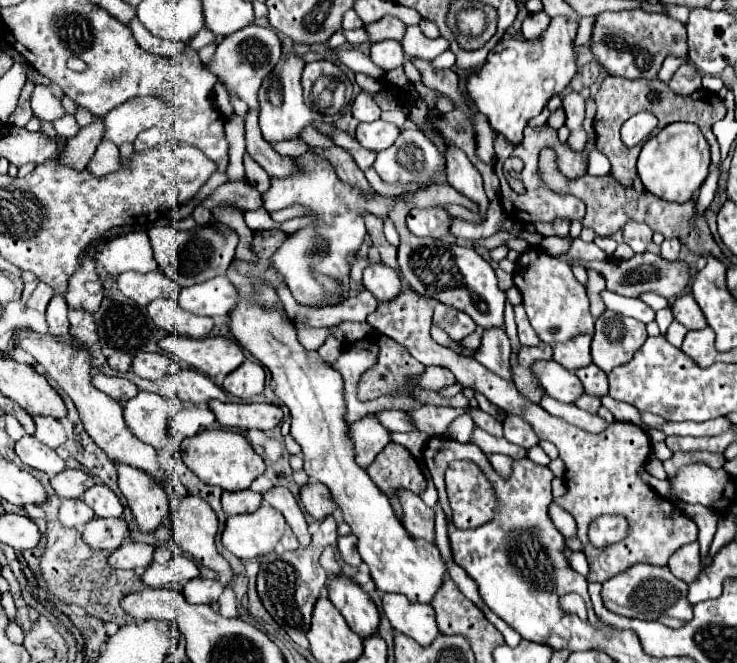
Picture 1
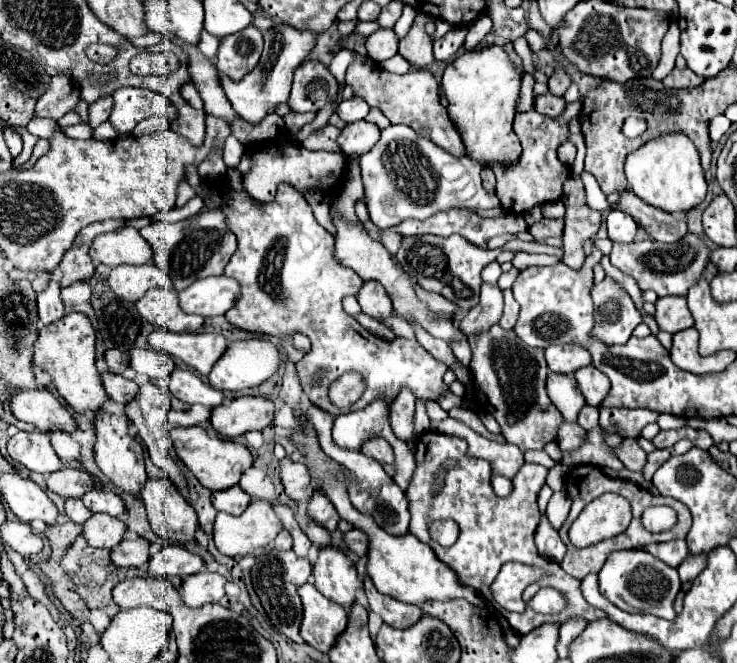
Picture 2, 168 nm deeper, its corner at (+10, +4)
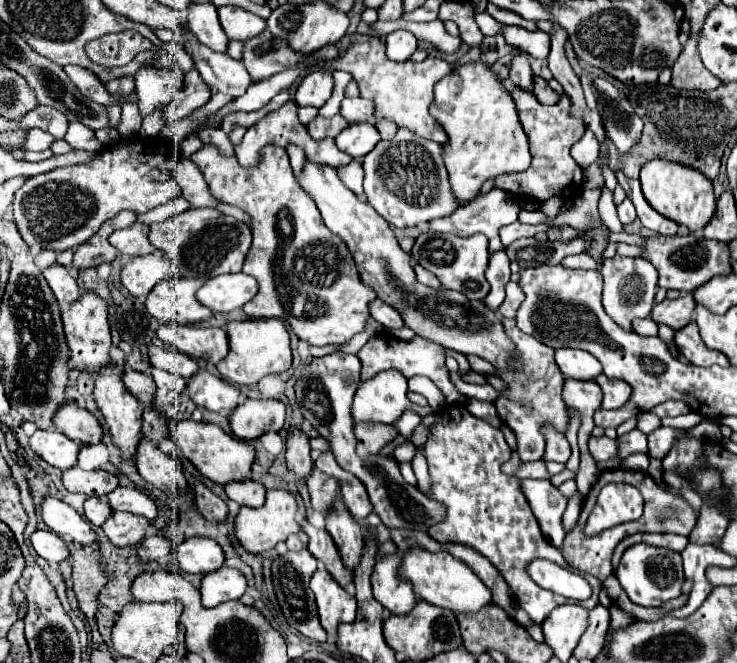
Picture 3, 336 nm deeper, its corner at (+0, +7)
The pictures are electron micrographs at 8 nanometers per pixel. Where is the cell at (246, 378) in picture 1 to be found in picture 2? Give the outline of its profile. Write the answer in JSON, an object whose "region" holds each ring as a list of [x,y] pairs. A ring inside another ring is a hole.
{"region":[[[247,340],[247,342],[231,342],[225,356],[213,366],[209,374],[209,384],[217,390],[245,390],[259,386],[269,376],[273,376],[279,368],[279,350],[275,344],[267,340]]]}

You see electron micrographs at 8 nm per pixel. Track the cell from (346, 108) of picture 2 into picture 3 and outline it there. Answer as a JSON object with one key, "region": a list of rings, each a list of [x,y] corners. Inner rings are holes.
{"region":[[[363,97],[343,99],[343,103],[341,103],[341,115],[343,115],[343,119],[349,125],[363,123],[363,121],[371,121],[373,119],[373,111],[375,111],[373,101],[363,99]]]}

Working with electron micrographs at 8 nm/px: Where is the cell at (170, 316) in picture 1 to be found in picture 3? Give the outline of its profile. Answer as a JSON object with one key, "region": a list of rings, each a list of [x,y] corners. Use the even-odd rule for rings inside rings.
{"region":[[[187,277],[159,281],[159,285],[155,285],[155,289],[151,289],[151,293],[147,295],[145,307],[161,323],[203,323],[213,315],[213,311],[201,305],[195,297],[201,285],[203,281]]]}

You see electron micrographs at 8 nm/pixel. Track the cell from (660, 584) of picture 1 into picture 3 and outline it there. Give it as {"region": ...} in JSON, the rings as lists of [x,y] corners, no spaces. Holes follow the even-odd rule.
{"region":[[[637,543],[623,553],[621,563],[617,567],[617,579],[623,587],[623,591],[627,593],[627,597],[635,605],[659,607],[661,603],[681,595],[681,585],[685,581],[681,555],[677,551],[671,551],[665,547],[653,547],[647,543]]]}

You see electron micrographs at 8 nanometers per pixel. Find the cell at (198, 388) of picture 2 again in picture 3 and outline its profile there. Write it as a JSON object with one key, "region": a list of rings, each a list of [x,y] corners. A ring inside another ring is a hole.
{"region":[[[209,371],[195,373],[187,385],[187,393],[197,407],[209,411],[233,411],[239,401],[239,387],[211,375]]]}

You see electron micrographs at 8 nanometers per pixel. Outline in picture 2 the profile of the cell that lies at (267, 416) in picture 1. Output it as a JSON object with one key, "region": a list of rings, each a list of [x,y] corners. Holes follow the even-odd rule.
{"region":[[[243,396],[211,410],[213,428],[235,438],[249,430],[263,430],[273,422],[273,402],[263,396]]]}

